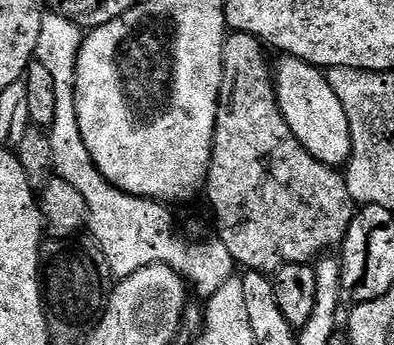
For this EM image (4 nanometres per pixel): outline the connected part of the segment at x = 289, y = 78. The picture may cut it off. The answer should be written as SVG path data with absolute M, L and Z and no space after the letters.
M284 56L279 60L280 67L274 70L276 102L290 132L294 132L314 160L333 168L343 167L352 155L350 124L346 120L346 108L342 108L342 100L334 96L325 71L297 58Z

